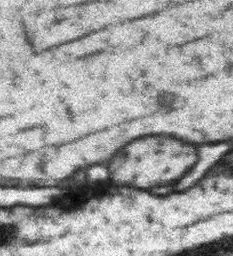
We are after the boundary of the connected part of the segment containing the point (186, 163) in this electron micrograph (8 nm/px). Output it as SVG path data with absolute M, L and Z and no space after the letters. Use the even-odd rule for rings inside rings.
M148 136L134 140L112 160L110 164L110 178L114 184L124 184L124 186L136 186L136 188L154 188L154 186L164 186L166 182L182 178L198 160L196 146L186 144L182 140L170 138L170 136Z

